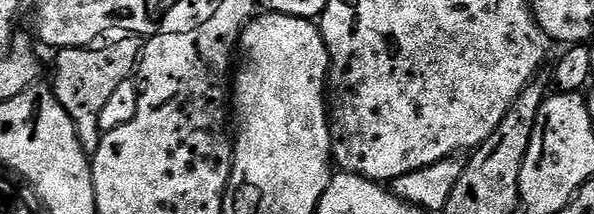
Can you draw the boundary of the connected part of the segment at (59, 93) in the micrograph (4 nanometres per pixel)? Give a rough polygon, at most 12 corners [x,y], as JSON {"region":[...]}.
{"region":[[140,38],[61,49],[53,92],[84,153],[99,116],[134,74]]}

